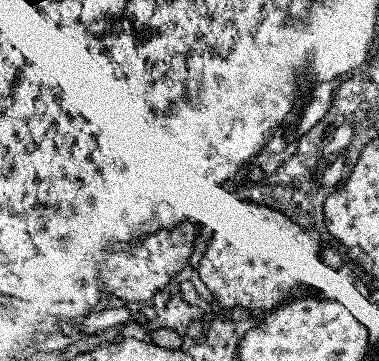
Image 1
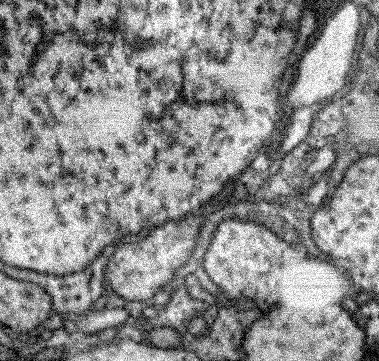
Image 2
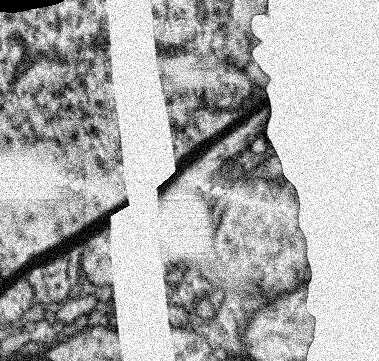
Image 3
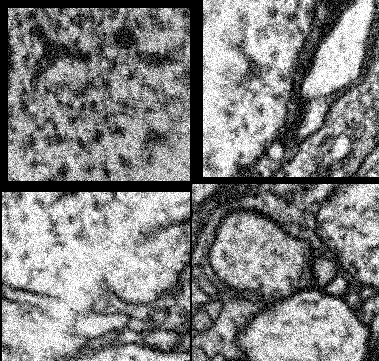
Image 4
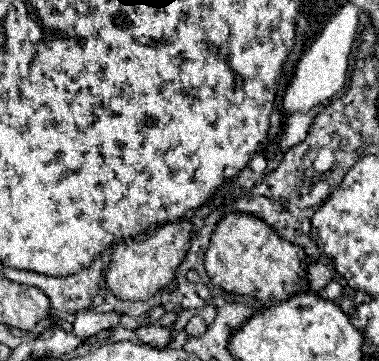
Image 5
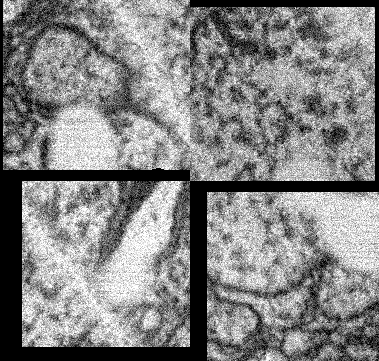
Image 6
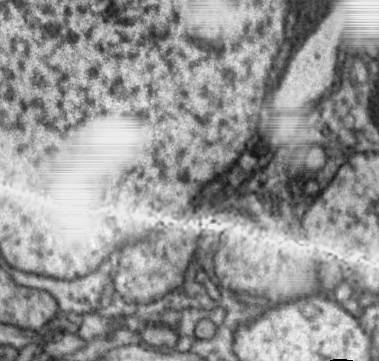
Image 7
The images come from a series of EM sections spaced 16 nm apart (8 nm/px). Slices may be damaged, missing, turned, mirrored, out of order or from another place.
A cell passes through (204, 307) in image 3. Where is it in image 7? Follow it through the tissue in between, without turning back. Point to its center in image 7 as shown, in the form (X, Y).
(205, 330)

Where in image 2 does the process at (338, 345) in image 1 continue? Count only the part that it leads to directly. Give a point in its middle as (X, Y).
(306, 335)

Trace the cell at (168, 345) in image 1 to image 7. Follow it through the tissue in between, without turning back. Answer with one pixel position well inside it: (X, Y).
(156, 336)

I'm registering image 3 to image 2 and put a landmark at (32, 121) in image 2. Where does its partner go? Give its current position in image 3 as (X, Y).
(12, 137)

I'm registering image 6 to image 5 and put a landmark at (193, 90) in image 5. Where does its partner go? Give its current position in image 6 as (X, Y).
(32, 261)

